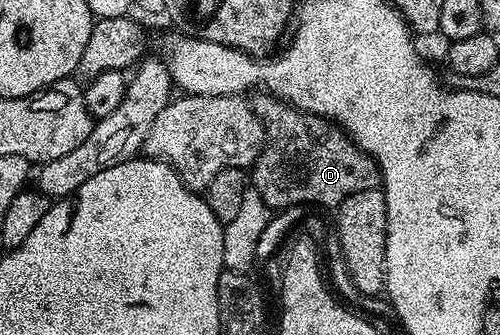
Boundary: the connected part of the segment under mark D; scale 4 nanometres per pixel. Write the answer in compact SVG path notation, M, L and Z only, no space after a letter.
M265 91L255 92L253 97L254 114L266 132L266 144L252 166L252 187L271 211L290 206L337 207L356 191L379 188L380 170L374 158L362 152L333 121L293 109Z

